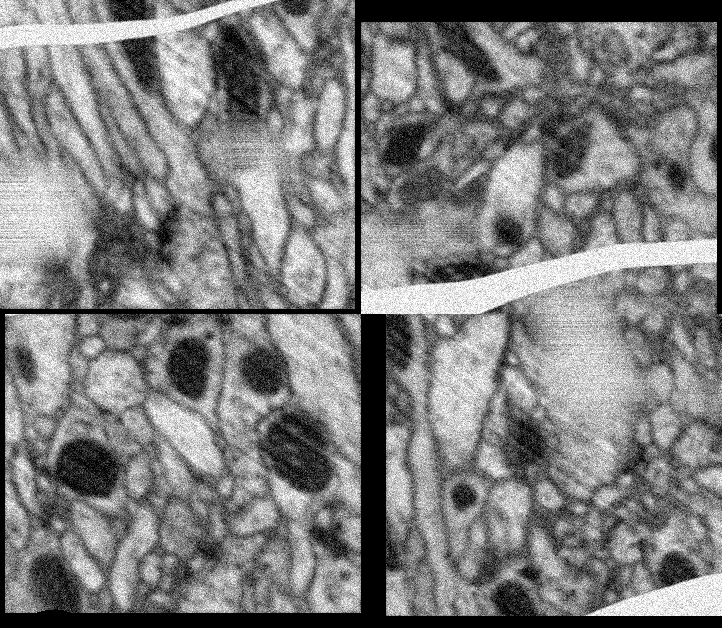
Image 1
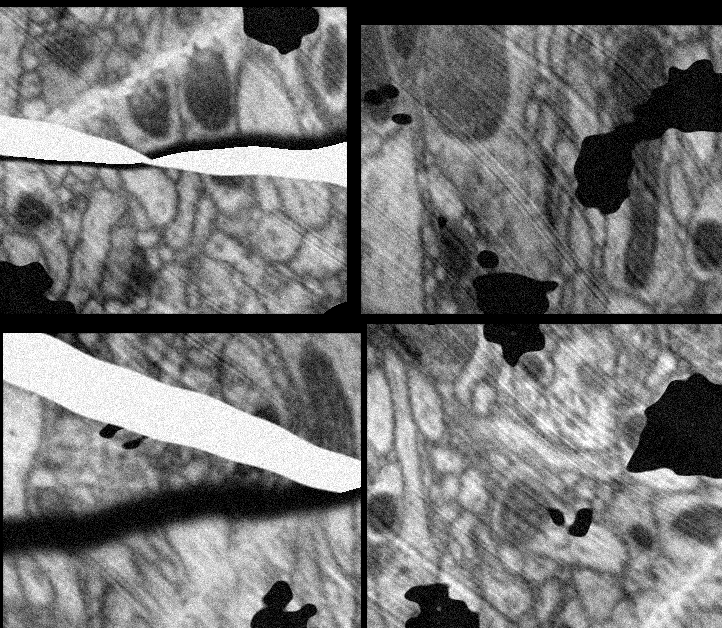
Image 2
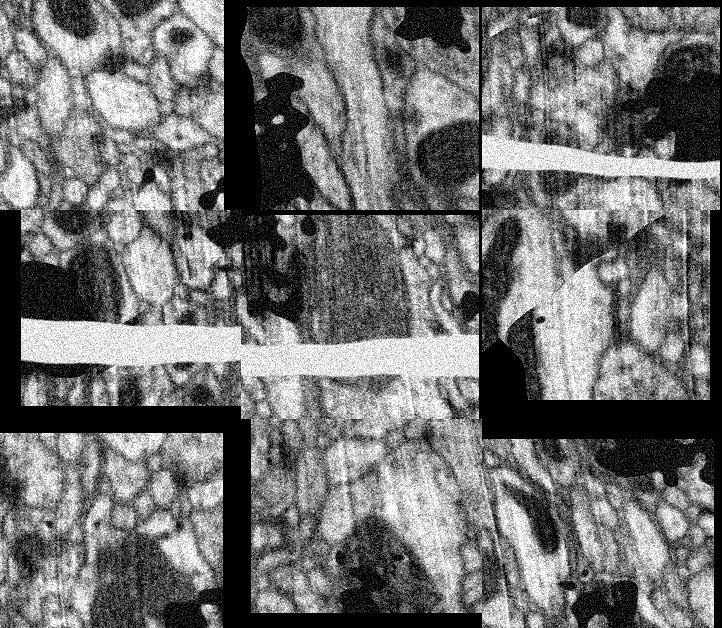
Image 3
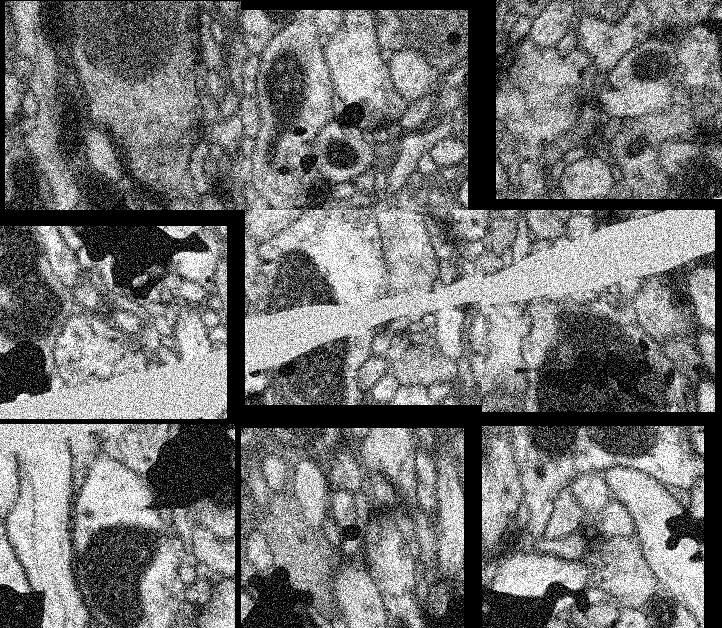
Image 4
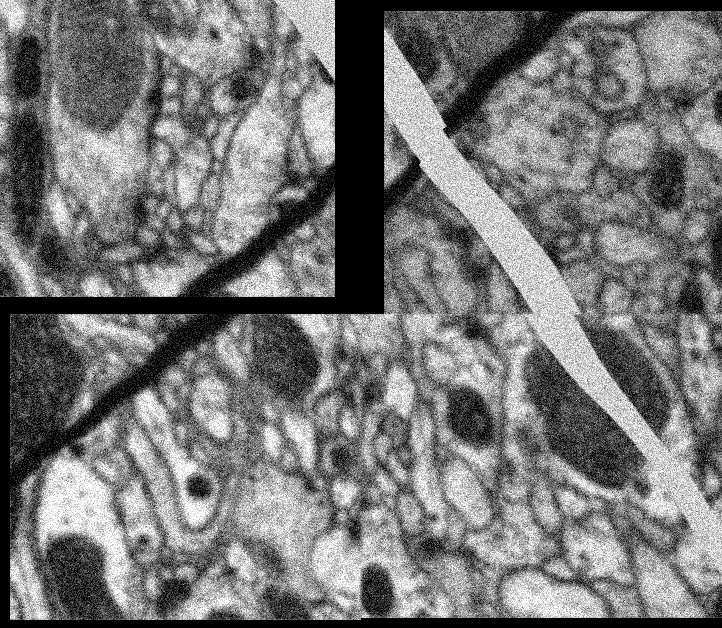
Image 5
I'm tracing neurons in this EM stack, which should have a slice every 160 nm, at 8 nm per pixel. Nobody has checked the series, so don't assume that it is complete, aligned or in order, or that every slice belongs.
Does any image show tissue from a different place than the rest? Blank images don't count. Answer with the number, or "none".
none

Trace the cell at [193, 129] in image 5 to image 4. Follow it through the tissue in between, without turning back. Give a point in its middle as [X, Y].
[230, 134]

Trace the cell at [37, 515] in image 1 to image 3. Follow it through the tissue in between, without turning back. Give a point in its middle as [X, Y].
[652, 551]

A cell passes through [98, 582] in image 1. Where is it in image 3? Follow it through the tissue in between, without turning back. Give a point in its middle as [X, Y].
[18, 186]

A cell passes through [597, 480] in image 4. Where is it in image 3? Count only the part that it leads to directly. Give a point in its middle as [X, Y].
[187, 50]

